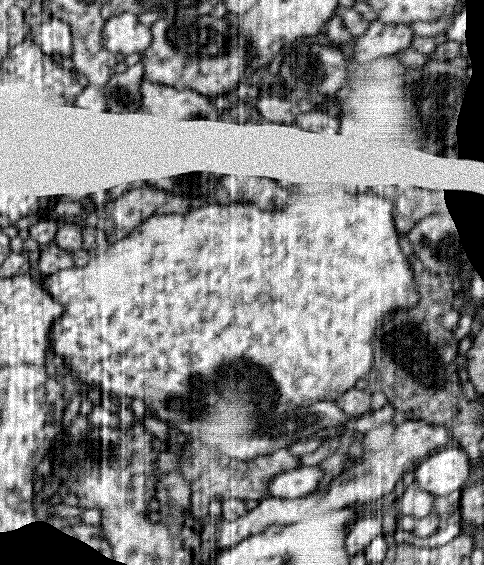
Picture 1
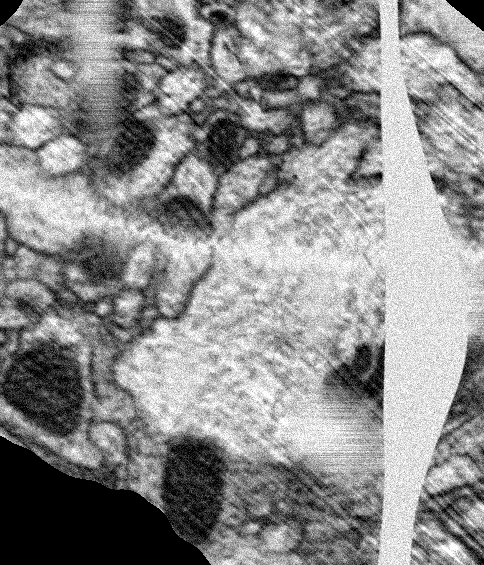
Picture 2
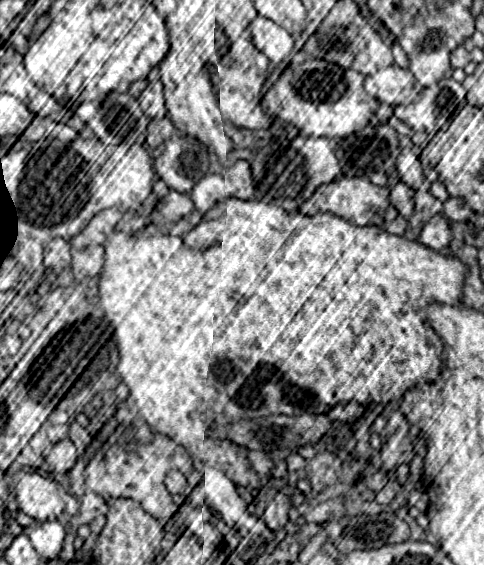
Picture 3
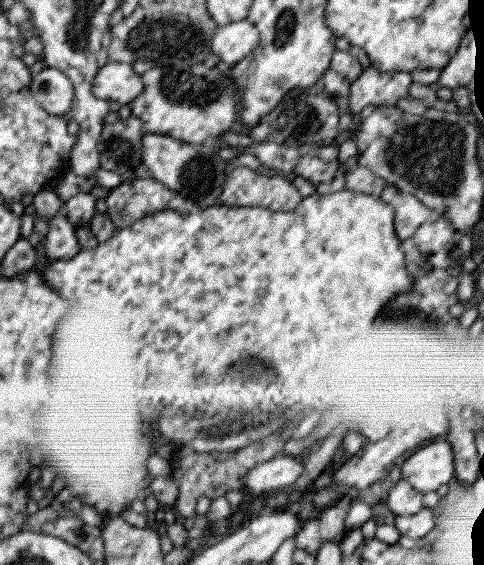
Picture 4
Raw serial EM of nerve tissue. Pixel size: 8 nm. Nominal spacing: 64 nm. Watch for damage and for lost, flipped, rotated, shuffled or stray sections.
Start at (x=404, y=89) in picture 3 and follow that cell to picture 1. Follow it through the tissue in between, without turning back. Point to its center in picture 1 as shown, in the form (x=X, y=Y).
(x=122, y=34)

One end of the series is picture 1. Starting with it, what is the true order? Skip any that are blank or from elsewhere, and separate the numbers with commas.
1, 4, 2, 3

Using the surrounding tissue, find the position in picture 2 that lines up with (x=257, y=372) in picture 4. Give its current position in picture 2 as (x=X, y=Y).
(x=333, y=389)

